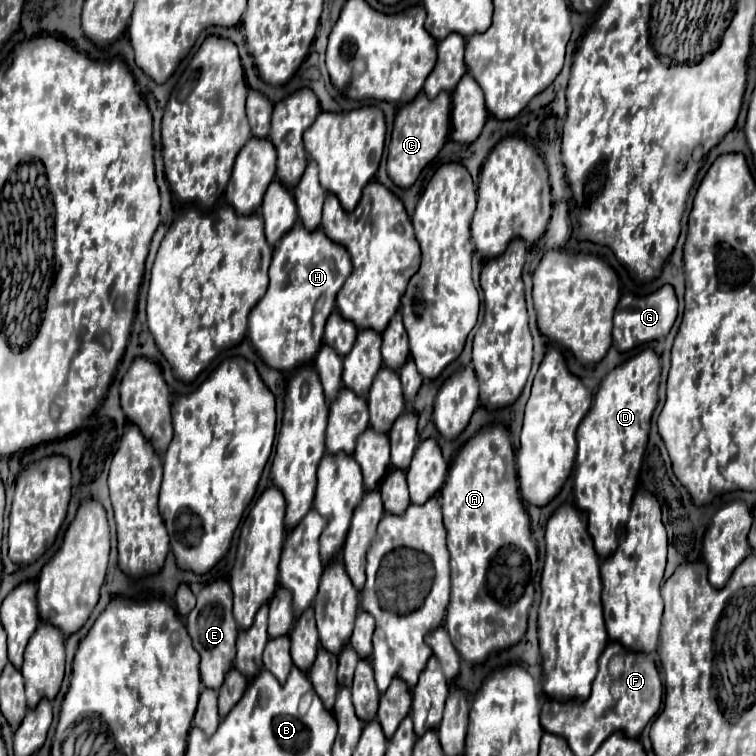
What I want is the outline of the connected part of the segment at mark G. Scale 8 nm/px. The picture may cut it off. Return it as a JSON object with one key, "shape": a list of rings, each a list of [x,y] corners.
{"shape":[[[671,284],[661,286],[659,290],[647,294],[647,296],[635,296],[635,294],[623,294],[617,308],[615,308],[615,320],[613,320],[613,340],[615,346],[625,352],[631,350],[643,342],[657,340],[665,336],[677,318],[677,296]]]}

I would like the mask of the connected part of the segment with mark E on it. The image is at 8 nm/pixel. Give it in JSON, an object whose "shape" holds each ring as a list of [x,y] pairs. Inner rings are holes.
{"shape":[[[217,578],[197,594],[197,606],[187,616],[187,630],[193,640],[193,648],[201,656],[201,680],[207,688],[219,690],[219,686],[223,684],[225,672],[233,666],[233,660],[235,660],[237,622],[231,610],[233,610],[231,586],[227,580]],[[209,604],[215,604],[215,606],[209,606]]]}

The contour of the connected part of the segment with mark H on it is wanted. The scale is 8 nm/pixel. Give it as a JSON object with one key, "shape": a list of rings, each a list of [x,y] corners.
{"shape":[[[301,222],[273,248],[269,288],[249,314],[249,338],[265,364],[275,370],[293,370],[315,360],[323,344],[323,326],[335,308],[335,296],[351,272],[345,246],[329,240],[321,228],[307,230]]]}

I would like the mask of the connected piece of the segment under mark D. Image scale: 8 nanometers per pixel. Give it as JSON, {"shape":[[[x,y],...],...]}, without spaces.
{"shape":[[[645,348],[623,364],[615,366],[601,382],[593,406],[577,428],[577,458],[575,458],[575,504],[587,514],[589,534],[595,542],[595,550],[601,558],[607,558],[625,538],[625,520],[629,516],[631,500],[637,488],[639,464],[649,436],[649,422],[657,406],[657,388],[661,376],[661,360],[653,348]]]}

